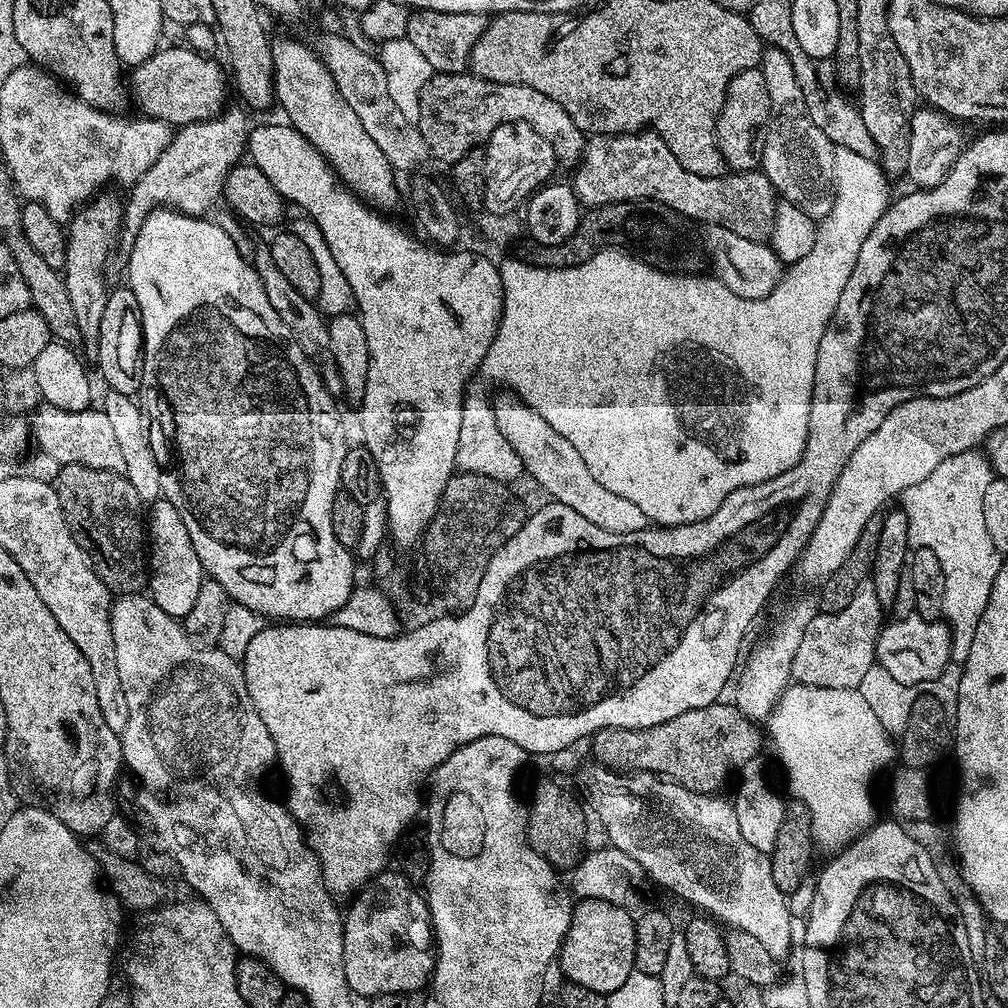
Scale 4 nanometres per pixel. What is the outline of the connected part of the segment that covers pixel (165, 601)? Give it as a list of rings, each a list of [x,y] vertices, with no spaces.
[[[159,499],[151,501],[149,511],[146,516],[146,552],[150,557],[150,567],[148,570],[148,587],[152,601],[166,614],[177,618],[183,618],[188,612],[190,597],[200,581],[205,579],[206,573],[198,554],[194,554],[194,542],[190,542],[190,534],[186,534],[186,525],[182,522],[182,517],[178,515],[178,510],[169,500]]]

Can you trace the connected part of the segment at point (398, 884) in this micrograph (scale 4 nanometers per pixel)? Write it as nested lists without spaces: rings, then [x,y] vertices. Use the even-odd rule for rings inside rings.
[[[399,870],[379,872],[359,892],[351,897],[348,912],[343,913],[344,922],[344,973],[346,982],[357,997],[371,998],[399,992],[409,994],[427,985],[432,978],[434,963],[434,937],[432,919],[428,913],[428,901],[415,892],[413,881],[404,877]]]

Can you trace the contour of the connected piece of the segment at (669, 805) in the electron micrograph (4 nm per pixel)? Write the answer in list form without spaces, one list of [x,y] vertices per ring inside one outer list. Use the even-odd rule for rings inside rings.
[[[592,762],[592,765],[590,765],[589,768],[584,768],[581,770],[580,784],[582,787],[585,788],[586,791],[588,791],[589,801],[587,800],[587,803],[590,805],[590,808],[591,808],[590,803],[592,803],[593,809],[591,808],[591,811],[594,813],[594,816],[595,816],[594,811],[596,811],[596,816],[598,819],[600,819],[600,824],[602,827],[604,827],[605,834],[608,835],[607,843],[611,845],[611,847],[617,848],[618,850],[622,851],[624,854],[628,854],[630,858],[634,860],[637,869],[639,869],[641,873],[643,873],[644,871],[645,874],[648,875],[649,878],[652,879],[654,883],[661,884],[661,886],[664,887],[666,891],[673,892],[673,894],[676,896],[681,896],[681,898],[684,899],[685,902],[688,904],[697,904],[697,906],[700,907],[697,909],[699,909],[701,913],[707,914],[709,917],[715,918],[717,921],[719,921],[721,925],[727,926],[729,929],[740,928],[746,934],[752,935],[753,938],[758,938],[758,942],[762,942],[762,946],[766,946],[766,950],[770,950],[770,954],[773,956],[775,960],[777,960],[778,962],[784,962],[784,959],[786,959],[788,956],[788,951],[790,951],[792,948],[792,912],[790,909],[788,909],[789,897],[782,890],[778,890],[778,885],[774,882],[774,874],[772,873],[772,862],[769,853],[763,852],[762,850],[754,849],[752,846],[750,846],[750,843],[746,842],[746,840],[743,838],[742,831],[739,830],[738,817],[735,814],[733,805],[729,803],[728,800],[726,801],[719,800],[721,798],[719,795],[709,794],[707,792],[691,792],[690,790],[686,790],[682,785],[676,784],[672,780],[666,780],[662,776],[656,776],[652,772],[625,772],[623,774],[618,772],[613,772],[611,768],[606,768],[604,767],[603,764],[599,762]]]

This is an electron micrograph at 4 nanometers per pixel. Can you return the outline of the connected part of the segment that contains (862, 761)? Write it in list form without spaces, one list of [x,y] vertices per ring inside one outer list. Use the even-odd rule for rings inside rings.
[[[789,683],[768,716],[766,727],[780,755],[780,764],[788,771],[791,799],[801,800],[806,810],[810,810],[812,839],[817,849],[825,848],[828,854],[835,854],[847,848],[861,832],[872,827],[877,819],[872,809],[872,779],[891,762],[892,756],[894,760],[894,740],[883,729],[877,715],[870,710],[869,703],[857,689]]]

